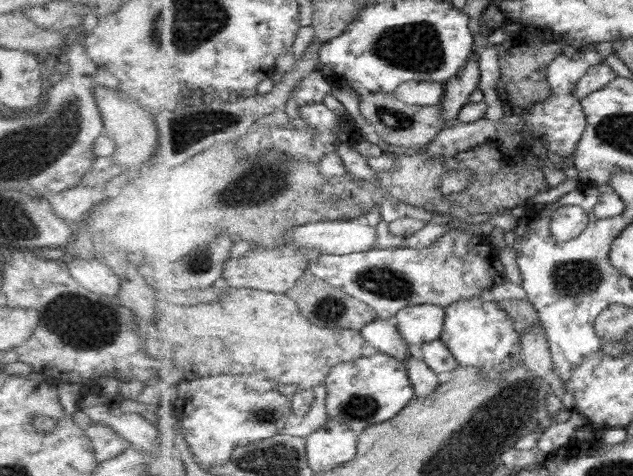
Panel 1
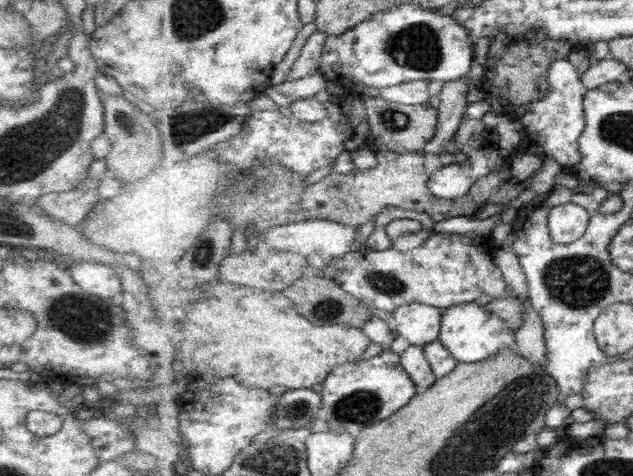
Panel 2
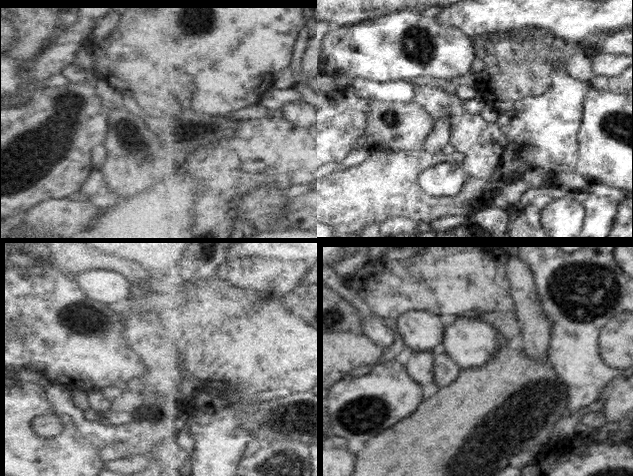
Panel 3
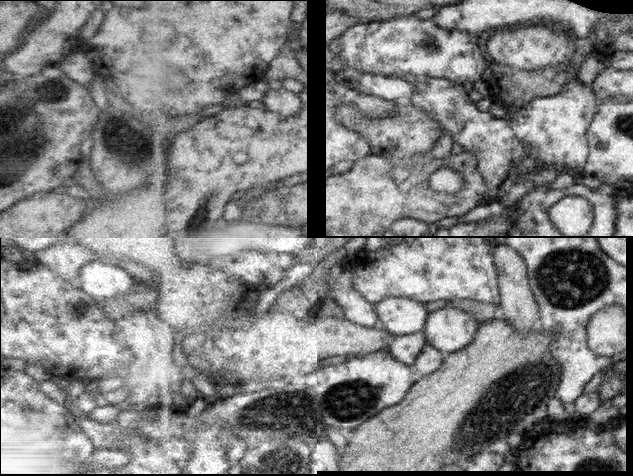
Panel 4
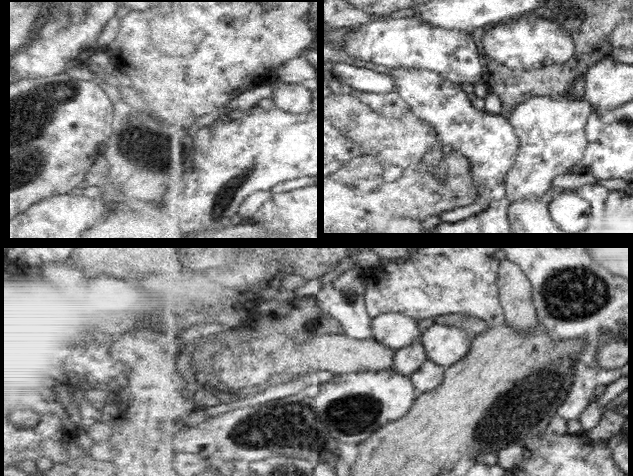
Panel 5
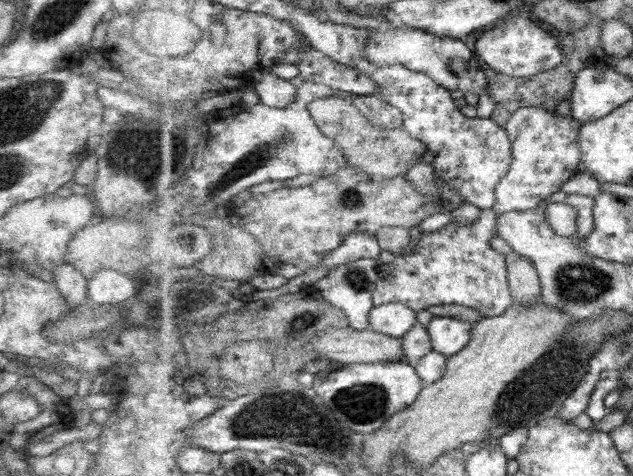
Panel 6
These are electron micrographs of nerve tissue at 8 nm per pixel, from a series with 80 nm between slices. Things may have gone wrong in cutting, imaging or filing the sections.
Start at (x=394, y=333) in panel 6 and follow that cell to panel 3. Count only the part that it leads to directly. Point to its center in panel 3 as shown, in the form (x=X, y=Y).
(x=422, y=332)

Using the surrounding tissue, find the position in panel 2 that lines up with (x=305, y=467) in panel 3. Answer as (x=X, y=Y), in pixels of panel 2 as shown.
(x=301, y=462)

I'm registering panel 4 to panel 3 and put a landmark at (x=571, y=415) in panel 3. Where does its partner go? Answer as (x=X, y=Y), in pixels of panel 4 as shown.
(x=558, y=401)

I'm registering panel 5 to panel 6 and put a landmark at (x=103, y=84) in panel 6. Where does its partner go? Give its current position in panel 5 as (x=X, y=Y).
(x=112, y=85)

